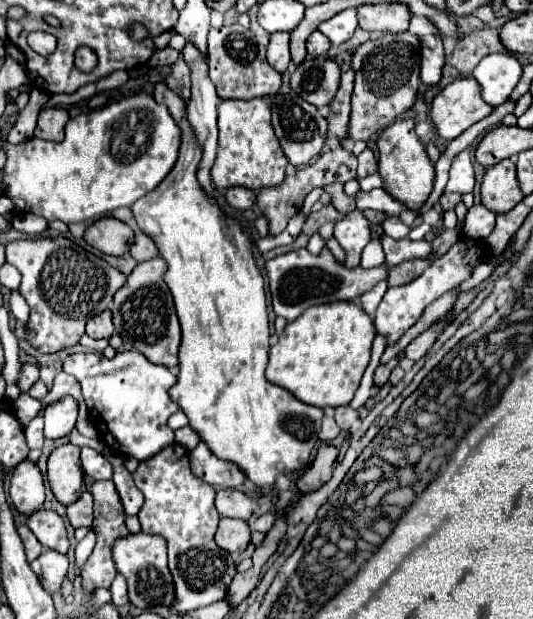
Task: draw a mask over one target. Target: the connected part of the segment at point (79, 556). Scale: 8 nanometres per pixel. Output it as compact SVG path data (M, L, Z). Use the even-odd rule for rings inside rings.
M90 531L88 537L82 539L82 541L76 545L76 553L74 553L74 557L76 557L76 567L78 567L78 569L82 569L84 563L88 561L88 557L92 555L94 543L96 543L96 535L94 535L94 531Z

